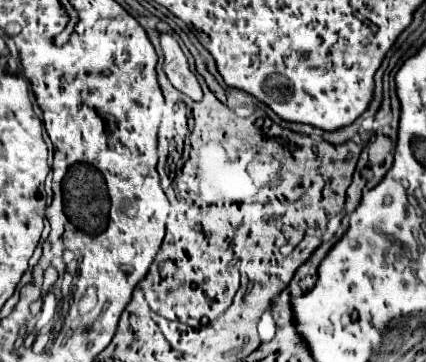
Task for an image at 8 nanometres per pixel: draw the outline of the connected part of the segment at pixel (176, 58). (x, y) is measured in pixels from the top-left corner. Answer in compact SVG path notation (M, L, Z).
M162 35L160 45L162 45L162 51L164 51L164 72L170 79L170 83L178 91L188 95L190 99L194 99L194 101L202 99L202 87L200 87L196 75L190 71L188 59L182 53L176 39L170 37L170 35Z

